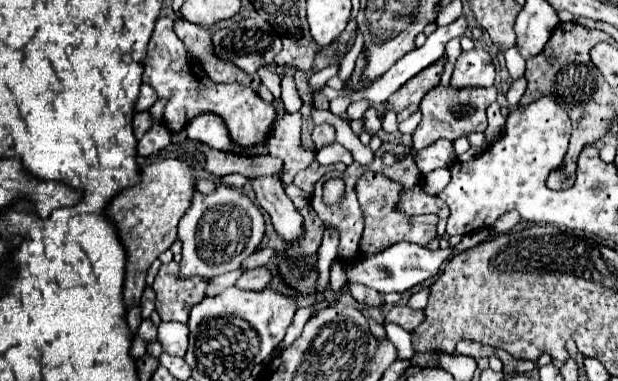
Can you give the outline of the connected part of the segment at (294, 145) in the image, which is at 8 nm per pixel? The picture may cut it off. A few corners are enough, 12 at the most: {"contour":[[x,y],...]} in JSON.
{"contour":[[286,114],[268,136],[270,156],[284,160],[284,186],[316,160],[300,148],[300,114]]}

